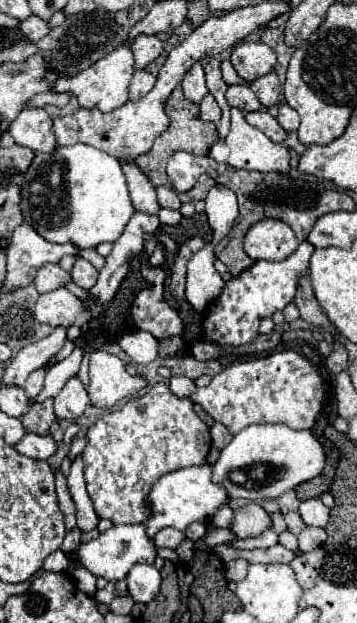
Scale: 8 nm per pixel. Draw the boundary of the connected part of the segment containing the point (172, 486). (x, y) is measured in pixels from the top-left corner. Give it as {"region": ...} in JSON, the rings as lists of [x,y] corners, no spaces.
{"region":[[[205,464],[205,466],[191,466],[191,468],[181,468],[181,470],[163,474],[151,486],[145,502],[149,506],[149,516],[143,522],[143,526],[145,526],[147,538],[153,540],[155,534],[167,526],[185,530],[195,520],[199,522],[209,520],[215,514],[215,510],[227,502],[227,492],[223,490],[223,486],[211,482],[211,466]]]}

